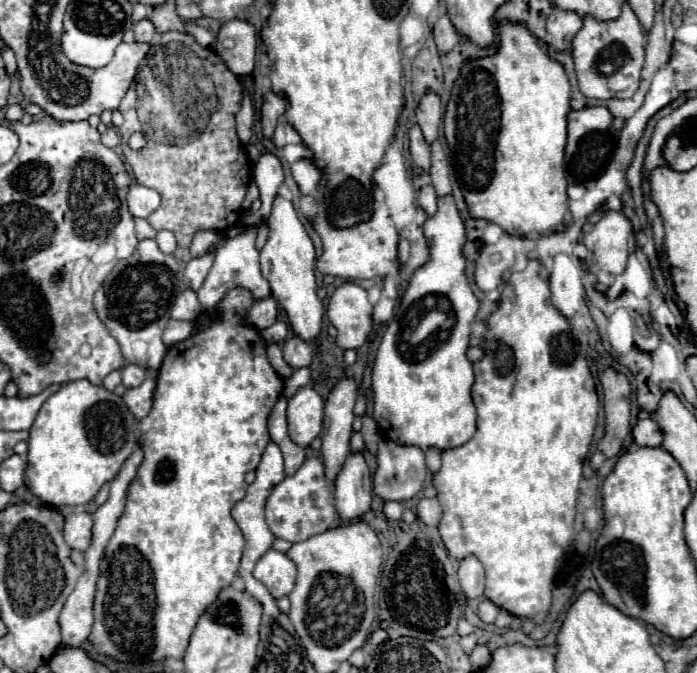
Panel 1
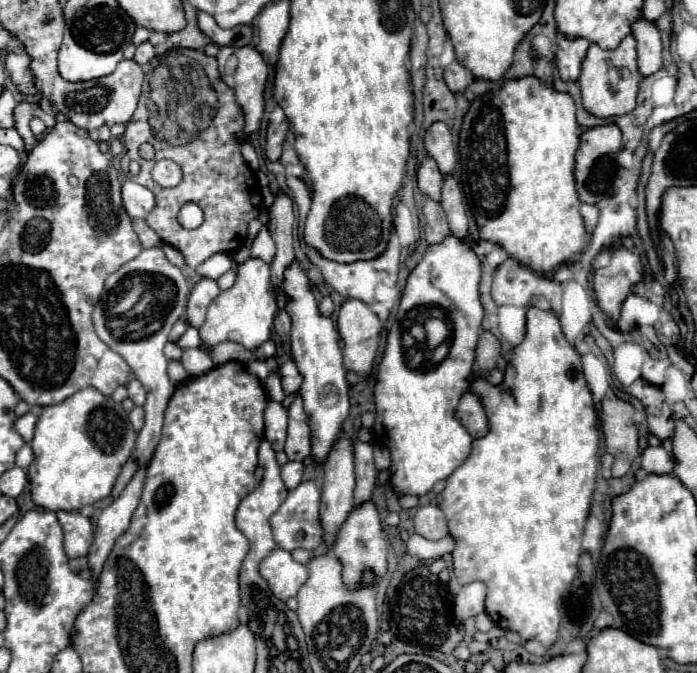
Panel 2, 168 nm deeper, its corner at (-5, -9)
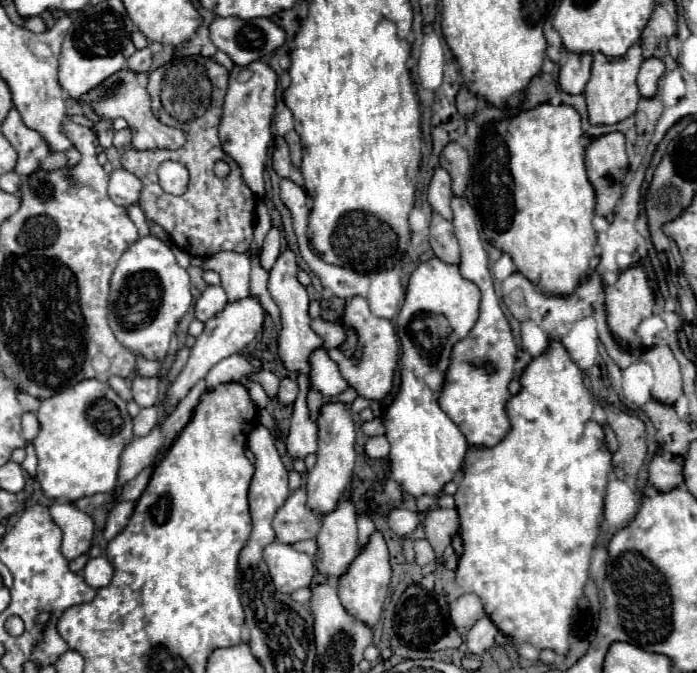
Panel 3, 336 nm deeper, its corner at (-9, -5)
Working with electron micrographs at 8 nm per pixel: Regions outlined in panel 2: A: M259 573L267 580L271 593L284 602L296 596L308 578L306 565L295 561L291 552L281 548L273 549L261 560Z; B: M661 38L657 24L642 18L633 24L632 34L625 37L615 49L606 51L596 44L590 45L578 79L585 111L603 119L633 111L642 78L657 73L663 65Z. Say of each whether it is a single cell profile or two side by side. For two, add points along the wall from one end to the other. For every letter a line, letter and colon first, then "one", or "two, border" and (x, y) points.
A: one
B: two, border (632, 33), (636, 42), (636, 67), (642, 77)

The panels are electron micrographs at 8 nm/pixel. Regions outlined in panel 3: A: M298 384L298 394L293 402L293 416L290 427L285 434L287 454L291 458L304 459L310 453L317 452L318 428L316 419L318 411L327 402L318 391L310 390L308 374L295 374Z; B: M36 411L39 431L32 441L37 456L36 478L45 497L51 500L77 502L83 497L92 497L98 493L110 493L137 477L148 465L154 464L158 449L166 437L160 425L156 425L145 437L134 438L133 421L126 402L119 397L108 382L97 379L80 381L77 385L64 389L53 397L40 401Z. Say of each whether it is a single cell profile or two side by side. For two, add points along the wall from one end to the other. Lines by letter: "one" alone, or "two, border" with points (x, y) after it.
A: two, border (310, 390), (306, 394), (307, 407), (310, 416), (315, 420)
B: two, border (134, 438), (120, 454), (116, 480), (118, 486)

